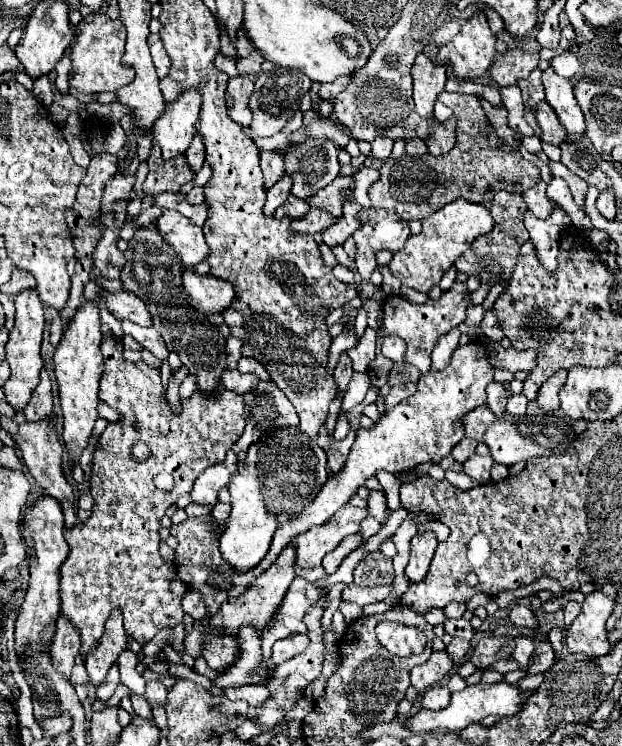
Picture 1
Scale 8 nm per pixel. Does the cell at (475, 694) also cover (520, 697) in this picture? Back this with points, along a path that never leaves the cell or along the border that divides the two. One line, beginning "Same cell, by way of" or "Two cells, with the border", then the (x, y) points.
Same cell, by way of (498, 702)

